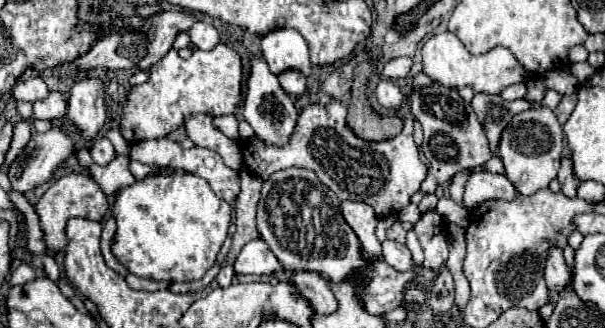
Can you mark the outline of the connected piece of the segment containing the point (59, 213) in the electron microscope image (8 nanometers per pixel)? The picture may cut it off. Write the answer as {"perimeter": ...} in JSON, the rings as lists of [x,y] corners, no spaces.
{"perimeter":[[[69,173],[57,179],[43,197],[35,203],[35,213],[39,217],[39,227],[43,231],[43,243],[49,257],[55,257],[57,253],[63,255],[63,247],[67,247],[67,219],[81,217],[81,219],[95,219],[101,221],[109,209],[109,199],[103,193],[103,189],[95,183],[95,179],[89,173]]]}

